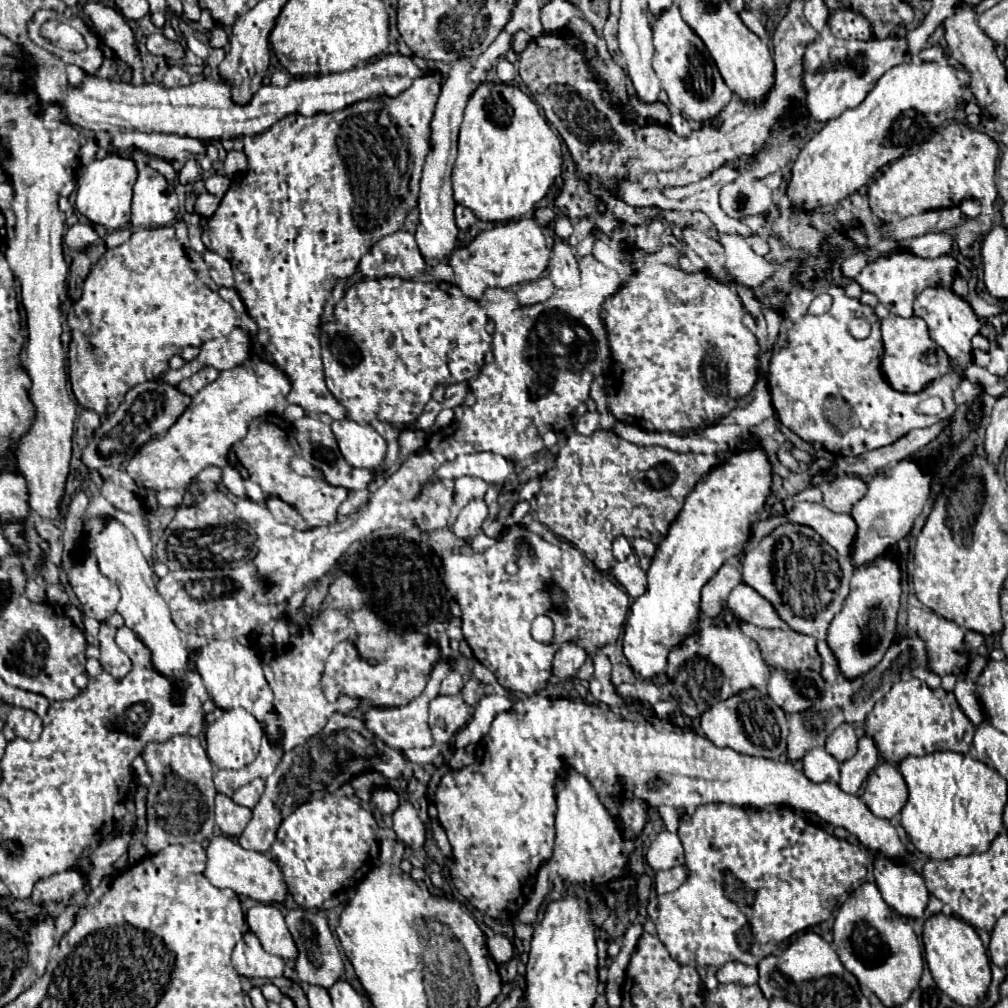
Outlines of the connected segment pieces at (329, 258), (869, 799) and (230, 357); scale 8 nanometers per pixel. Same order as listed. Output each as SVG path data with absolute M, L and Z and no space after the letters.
M424 70L424 74L420 74L412 82L412 86L402 90L398 96L378 96L378 98L360 100L360 114L348 114L346 110L332 112L332 114L320 114L320 116L292 114L292 116L286 116L284 120L276 122L272 128L268 128L268 130L264 130L264 132L256 134L256 136L244 136L242 138L244 140L244 150L242 152L248 158L248 170L232 178L232 184L230 184L228 192L224 194L224 200L220 200L220 206L216 208L216 212L210 218L206 230L202 232L204 246L230 262L234 278L236 278L236 286L238 286L238 296L242 298L242 302L246 306L246 312L258 324L258 330L264 332L270 338L270 342L266 344L264 352L274 360L274 364L280 364L280 368L284 368L284 372L288 372L288 380L292 380L292 390L288 392L286 400L290 404L296 404L296 406L304 408L304 412L308 412L308 414L328 414L332 420L342 420L344 418L342 404L334 396L330 396L330 392L328 392L328 388L324 384L322 342L316 336L320 316L322 316L322 308L324 308L326 300L332 296L332 288L336 286L336 282L340 282L344 278L350 278L358 270L358 264L360 264L362 256L376 242L380 242L384 236L404 228L406 216L412 210L416 210L420 168L422 168L422 162L424 162L424 156L426 156L428 128L430 128L430 120L432 120L434 102L436 102L438 92L440 92L438 76L434 72L430 72L430 70Z
M882 762L868 774L863 793L858 798L870 808L872 814L892 818L908 802L908 784L896 766Z
M234 328L224 338L206 340L200 346L198 358L192 360L192 362L186 362L178 370L168 370L164 374L164 382L166 384L178 384L204 366L210 366L210 368L216 368L216 370L228 370L236 364L242 364L248 358L248 354L250 354L250 344L248 344L246 334L240 328Z

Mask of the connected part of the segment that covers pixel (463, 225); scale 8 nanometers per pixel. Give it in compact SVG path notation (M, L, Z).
M456 208L456 224L458 224L458 228L460 230L466 230L466 228L470 228L470 226L476 226L480 220L470 212L470 210L466 210L466 208Z

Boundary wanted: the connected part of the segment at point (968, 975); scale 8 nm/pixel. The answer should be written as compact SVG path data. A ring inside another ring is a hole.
M934 914L926 920L922 940L924 958L928 962L932 978L946 996L954 998L958 1004L964 1006L970 1006L978 998L986 996L986 988L990 984L990 960L986 954L986 944L982 942L972 924L954 916Z

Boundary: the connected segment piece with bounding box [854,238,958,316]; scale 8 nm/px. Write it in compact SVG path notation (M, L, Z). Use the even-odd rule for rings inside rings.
M906 238L904 243L896 244L894 250L888 252L888 254L868 256L868 260L862 266L862 270L854 278L854 282L864 292L874 294L878 298L878 302L894 316L910 316L914 292L918 294L926 286L948 288L952 284L957 271L958 261L950 255L952 246L950 246L948 254L940 254L936 258L920 258L920 256L908 254L908 248L904 248L910 240L912 238Z

